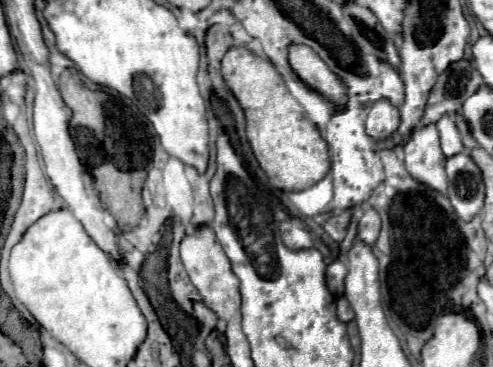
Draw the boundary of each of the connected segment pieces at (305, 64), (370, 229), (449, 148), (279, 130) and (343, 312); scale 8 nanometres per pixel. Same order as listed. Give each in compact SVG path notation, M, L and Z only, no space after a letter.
M306 45L290 47L290 65L298 77L316 89L326 101L334 103L336 109L342 109L346 103L346 87L340 79L326 67L326 63Z
M366 209L358 219L358 239L366 245L374 245L380 233L380 215L374 209Z
M444 115L436 123L436 127L440 131L440 143L442 143L442 151L444 151L446 157L452 157L452 155L464 151L464 143L460 139L460 131L456 131L456 123L452 123L450 115Z
M230 47L222 57L222 77L244 109L248 141L270 185L282 191L302 191L324 179L330 169L328 143L306 117L302 105L290 95L276 67L246 47Z
M340 297L340 299L338 299L336 315L338 315L338 319L340 319L340 321L344 321L344 323L348 323L348 321L352 321L352 319L354 319L354 311L350 309L350 305L348 305L346 297Z

